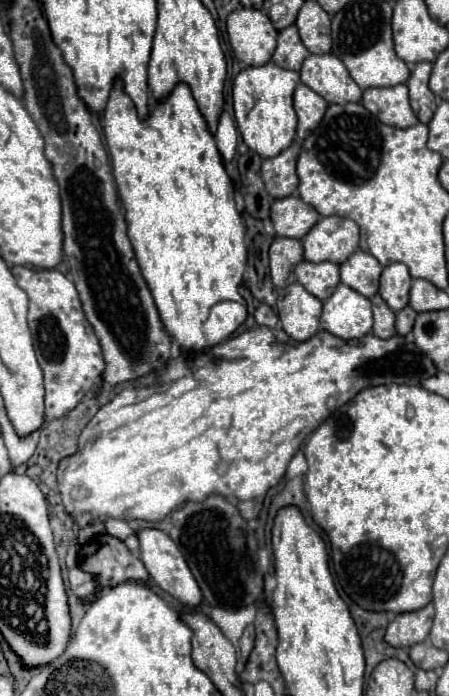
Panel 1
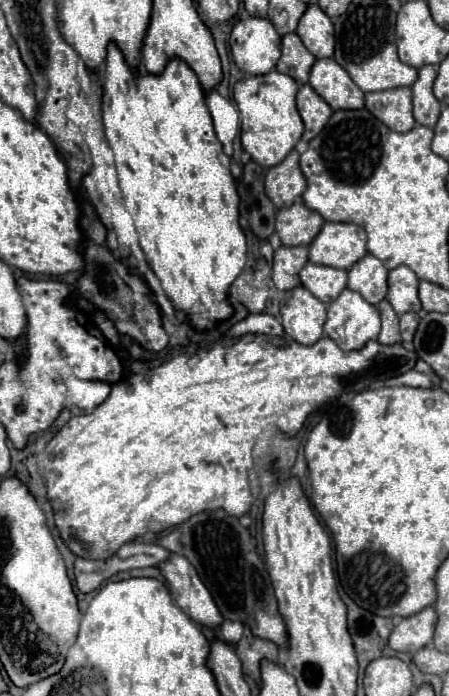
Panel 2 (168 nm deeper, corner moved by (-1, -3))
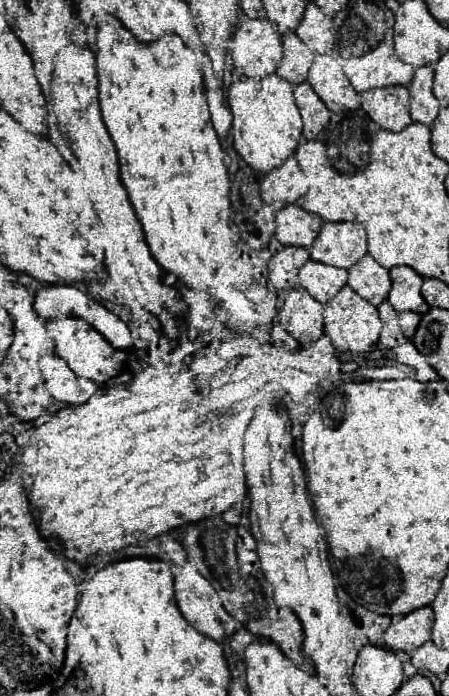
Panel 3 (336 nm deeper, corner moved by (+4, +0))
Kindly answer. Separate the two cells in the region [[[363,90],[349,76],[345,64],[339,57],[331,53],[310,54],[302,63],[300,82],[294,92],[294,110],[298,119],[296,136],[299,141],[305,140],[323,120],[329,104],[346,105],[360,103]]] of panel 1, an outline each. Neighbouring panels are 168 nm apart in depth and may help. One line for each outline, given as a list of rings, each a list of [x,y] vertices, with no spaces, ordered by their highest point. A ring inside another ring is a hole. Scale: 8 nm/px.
[[[331,53],[310,54],[302,63],[300,82],[329,104],[360,103],[363,90],[349,76],[345,64]]]
[[[299,82],[294,92],[294,110],[298,119],[296,136],[299,141],[305,140],[323,120],[329,103],[315,93],[313,89]]]

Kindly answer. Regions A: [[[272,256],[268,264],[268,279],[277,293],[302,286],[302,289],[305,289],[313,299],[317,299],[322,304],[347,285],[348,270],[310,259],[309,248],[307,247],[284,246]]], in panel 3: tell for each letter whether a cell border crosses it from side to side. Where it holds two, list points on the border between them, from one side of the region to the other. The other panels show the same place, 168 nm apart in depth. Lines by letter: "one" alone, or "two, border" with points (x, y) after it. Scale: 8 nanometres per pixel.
A: two, border (309, 259), (307, 258), (298, 269), (297, 278), (300, 285)

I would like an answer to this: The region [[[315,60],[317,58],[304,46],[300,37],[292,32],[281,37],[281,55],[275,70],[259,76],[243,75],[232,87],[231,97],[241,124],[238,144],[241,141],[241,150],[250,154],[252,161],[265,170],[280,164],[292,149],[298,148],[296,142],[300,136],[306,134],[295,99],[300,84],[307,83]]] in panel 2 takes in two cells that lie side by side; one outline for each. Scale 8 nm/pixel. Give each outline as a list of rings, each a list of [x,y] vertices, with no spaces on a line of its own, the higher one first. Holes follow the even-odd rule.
[[[295,32],[281,37],[281,55],[275,66],[278,72],[294,78],[300,84],[307,83],[315,60],[317,58],[309,52]]]
[[[276,69],[259,76],[243,75],[232,87],[231,97],[238,109],[241,124],[238,144],[241,141],[241,150],[250,154],[252,161],[265,170],[280,164],[292,149],[298,148],[296,142],[300,136],[306,134],[295,102],[299,87],[297,80]]]

